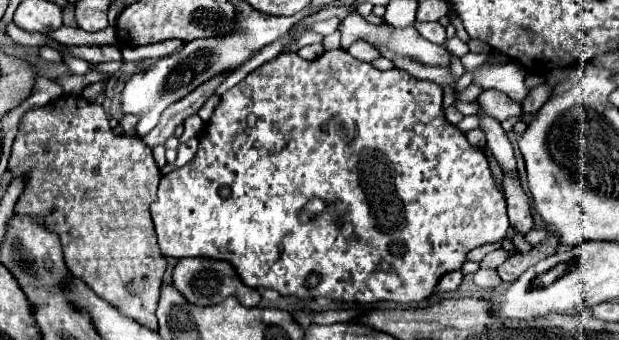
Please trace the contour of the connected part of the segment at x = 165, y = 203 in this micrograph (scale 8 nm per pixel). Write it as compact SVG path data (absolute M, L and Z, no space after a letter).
M345 49L325 51L313 61L305 61L297 53L281 53L273 61L249 73L239 85L223 93L219 107L205 123L195 157L187 165L161 177L157 199L151 203L151 215L159 237L159 247L167 257L181 259L209 255L213 259L233 263L245 283L261 283L249 287L267 287L279 291L281 295L297 295L301 299L329 297L363 305L377 301L395 301L405 305L427 299L441 275L461 269L465 255L471 249L503 239L509 229L505 197L493 183L483 151L471 145L466 136L445 119L443 89L433 81L417 79L401 69L379 71L371 63L353 59Z

